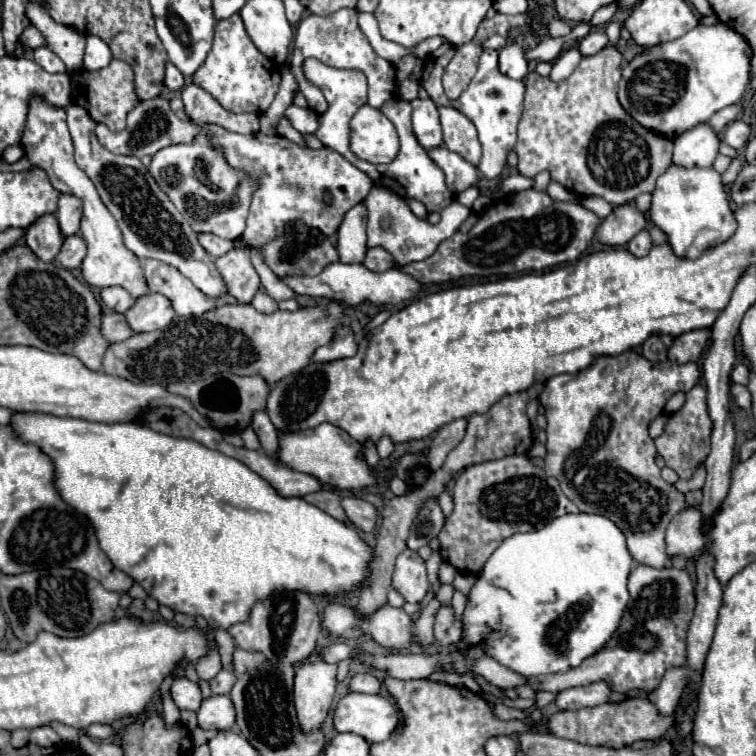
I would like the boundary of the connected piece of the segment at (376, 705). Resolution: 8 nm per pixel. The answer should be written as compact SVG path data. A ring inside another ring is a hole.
M348 693L338 701L338 707L334 711L334 729L338 733L350 731L364 737L368 743L386 741L398 723L400 715L396 705L380 693Z

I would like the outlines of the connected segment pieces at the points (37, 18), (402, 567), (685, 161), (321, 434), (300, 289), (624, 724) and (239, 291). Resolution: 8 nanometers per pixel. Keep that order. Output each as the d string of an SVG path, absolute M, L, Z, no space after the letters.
M30 1L26 7L26 15L30 23L44 35L46 47L54 51L62 63L66 65L66 71L72 75L82 69L82 57L84 57L84 43L86 37L80 35L78 31L72 31L72 27L64 27L56 23L44 5Z
M404 549L398 555L392 585L408 603L420 603L426 597L426 593L430 591L430 581L426 573L426 563L416 551Z
M698 123L674 139L674 163L682 167L712 167L718 147L718 133L708 123Z
M322 423L308 431L298 431L296 435L280 435L280 463L288 465L296 471L308 473L320 483L338 487L338 489L360 489L374 483L374 471L368 469L366 461L358 457L360 445L350 439L346 431L332 427L330 423Z
M340 261L330 263L328 267L324 267L324 271L320 275L314 275L314 277L286 275L286 277L280 277L280 279L298 295L324 297L328 301L336 301L336 303L342 303L342 305L360 305L364 301L370 301L372 305L396 305L396 303L412 299L422 287L412 275L408 275L400 269L374 273L374 271L368 271L360 263L346 265L346 263L340 263Z
M624 699L620 703L604 703L600 707L580 711L558 711L548 719L548 733L592 747L622 749L634 741L658 741L676 723L676 715L660 715L648 699Z
M238 247L214 259L216 269L222 273L228 293L236 297L238 303L250 303L260 287L260 277L250 263L250 251L246 247Z

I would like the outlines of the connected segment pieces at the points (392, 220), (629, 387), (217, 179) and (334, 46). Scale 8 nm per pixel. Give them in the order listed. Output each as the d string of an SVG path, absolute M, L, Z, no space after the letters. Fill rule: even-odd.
M374 185L372 191L366 195L364 199L364 205L368 209L368 227L366 227L366 233L368 233L368 247L384 247L388 249L398 267L404 267L404 265L410 265L414 261L424 261L426 257L430 257L436 247L444 241L444 239L450 239L462 221L466 221L468 217L468 207L460 205L458 201L452 201L444 211L442 211L442 219L438 225L430 225L426 219L418 219L414 217L414 213L410 211L408 203L404 199L400 199L400 195L396 195L394 191L386 189L386 187L380 187L380 185Z
M624 351L616 357L600 357L588 369L578 373L554 375L546 381L546 389L540 395L544 415L548 419L548 441L544 471L552 475L564 495L582 511L608 517L626 537L628 551L634 561L656 569L672 567L674 557L666 551L666 529L674 515L692 507L684 493L672 483L666 483L656 465L656 447L648 435L648 425L664 411L666 401L682 391L688 393L700 381L700 367L696 363L678 365L674 361L652 363L636 351Z
M208 137L194 139L194 145L170 145L160 149L152 157L150 173L196 233L212 233L230 241L240 239L246 227L244 221L248 215L254 181L228 167L226 159L210 145Z
M340 9L328 17L308 15L296 27L294 53L290 57L290 67L296 75L298 85L300 85L300 93L304 93L304 97L308 99L310 109L320 113L326 107L326 99L324 99L322 91L318 87L314 87L304 77L304 61L310 57L326 63L328 67L336 67L336 69L360 69L368 79L368 103L376 109L380 109L384 101L394 97L394 89L396 89L394 87L394 83L396 83L394 81L394 77L396 77L394 67L374 53L372 45L368 43L368 39L364 37L364 33L358 27L358 11L356 9Z

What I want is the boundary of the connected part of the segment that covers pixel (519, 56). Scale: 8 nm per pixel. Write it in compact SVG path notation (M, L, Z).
M508 43L500 49L500 71L512 79L524 79L528 75L528 59L520 43Z

